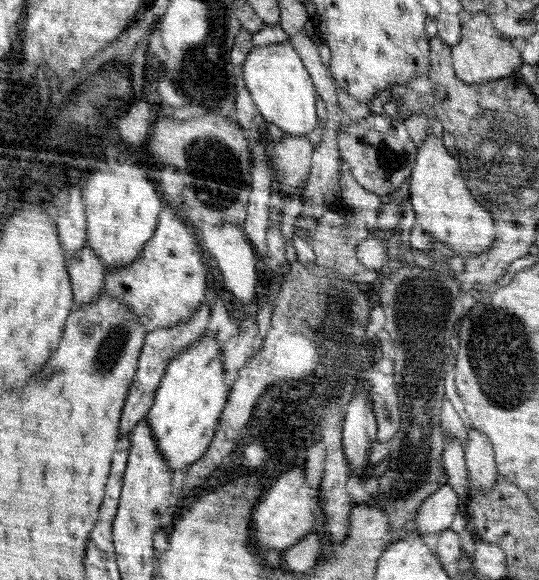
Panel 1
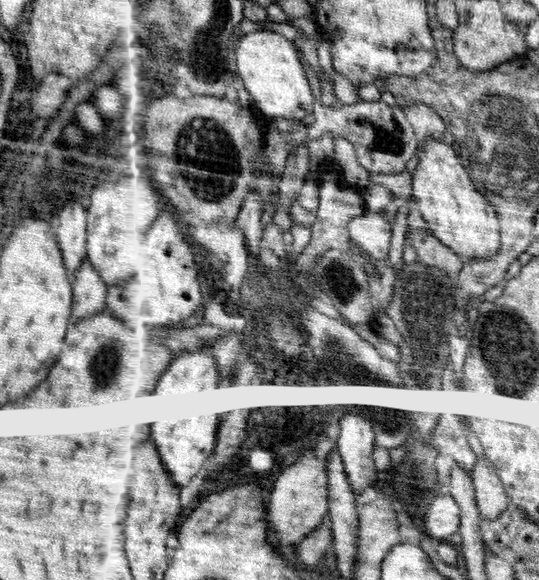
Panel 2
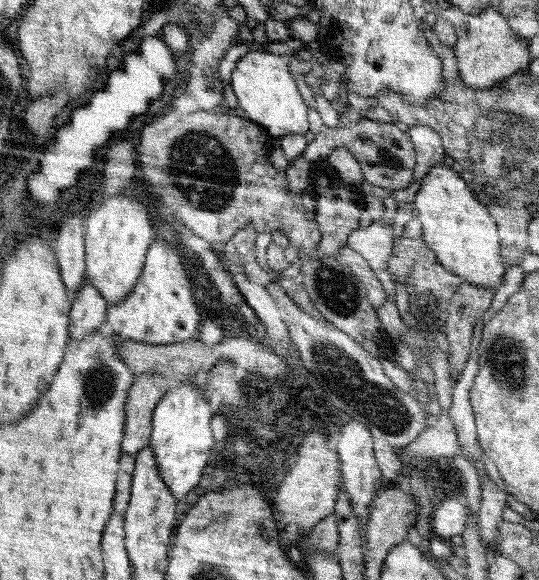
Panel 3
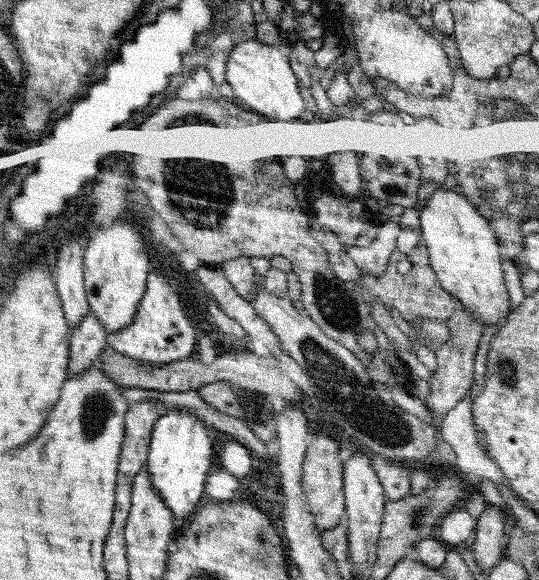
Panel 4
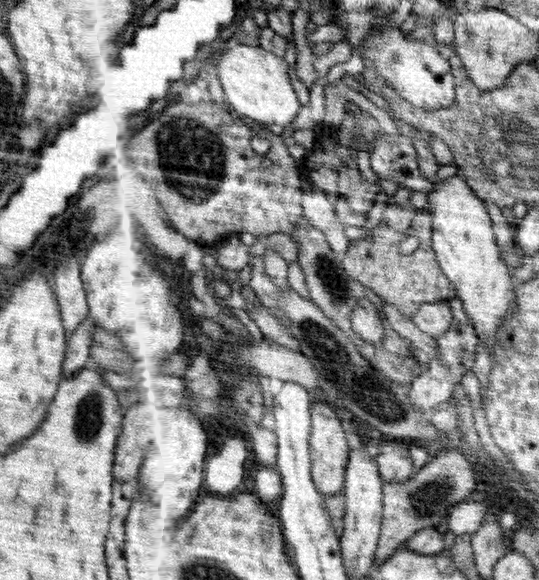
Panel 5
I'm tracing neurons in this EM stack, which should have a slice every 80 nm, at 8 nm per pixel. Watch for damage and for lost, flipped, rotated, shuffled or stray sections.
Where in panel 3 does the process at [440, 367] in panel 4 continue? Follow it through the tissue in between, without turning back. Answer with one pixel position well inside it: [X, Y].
[464, 312]

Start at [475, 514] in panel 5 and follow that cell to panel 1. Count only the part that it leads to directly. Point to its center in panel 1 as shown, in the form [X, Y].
[436, 514]

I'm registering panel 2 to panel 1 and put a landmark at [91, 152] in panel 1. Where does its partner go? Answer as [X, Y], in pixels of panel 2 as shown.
[97, 147]

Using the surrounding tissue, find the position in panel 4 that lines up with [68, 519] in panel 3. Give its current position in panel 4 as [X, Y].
[69, 530]

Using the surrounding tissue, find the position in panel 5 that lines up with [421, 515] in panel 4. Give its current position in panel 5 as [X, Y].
[420, 501]

